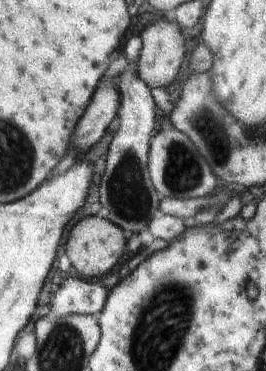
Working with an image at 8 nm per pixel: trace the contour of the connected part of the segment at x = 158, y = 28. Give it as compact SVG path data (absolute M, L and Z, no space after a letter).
M170 16L155 20L141 33L142 49L136 62L136 70L149 88L164 87L174 82L180 66L186 58L186 44L176 20Z

